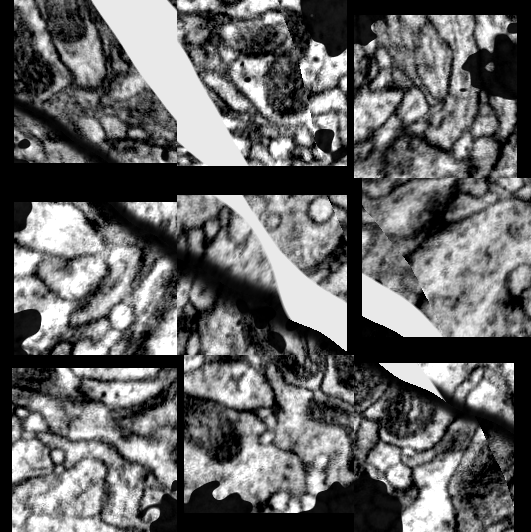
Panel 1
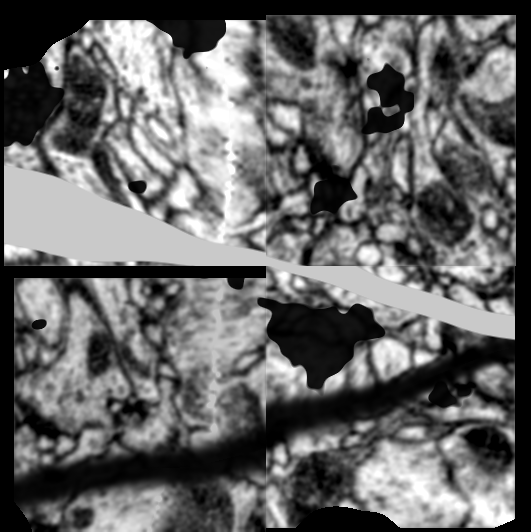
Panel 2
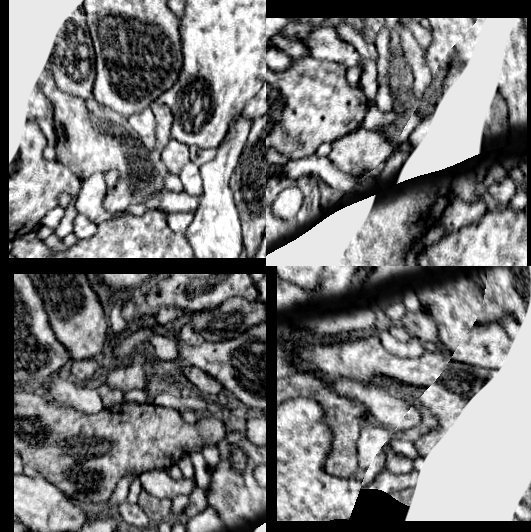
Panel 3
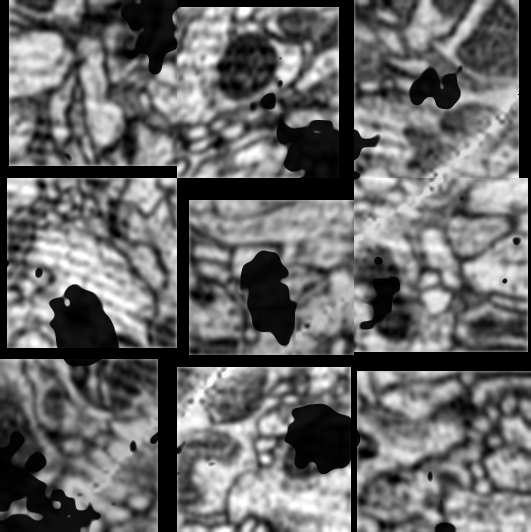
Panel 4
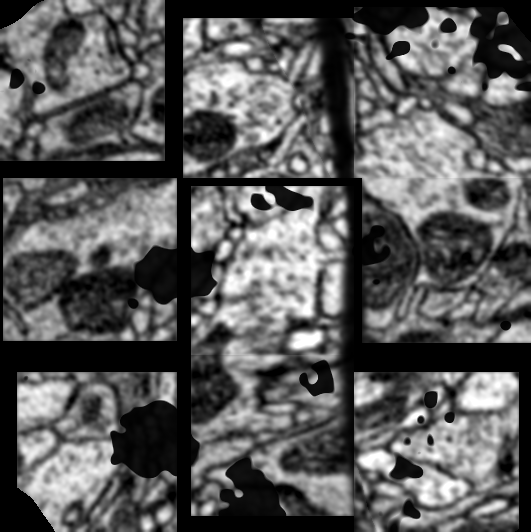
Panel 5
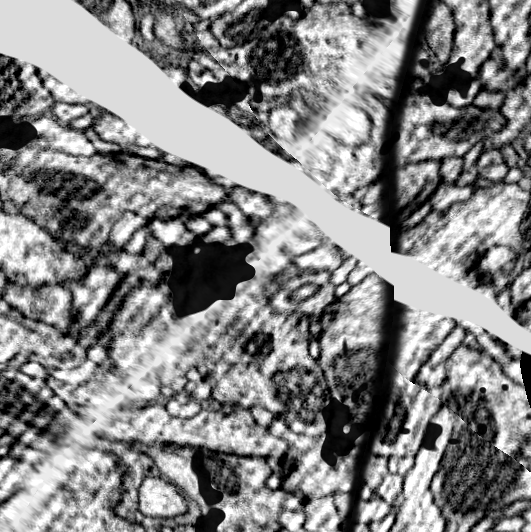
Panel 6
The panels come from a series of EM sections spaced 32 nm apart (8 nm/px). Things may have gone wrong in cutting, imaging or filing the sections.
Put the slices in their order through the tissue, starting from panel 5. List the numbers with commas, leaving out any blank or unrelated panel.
5, 4, 1, 3, 6, 2

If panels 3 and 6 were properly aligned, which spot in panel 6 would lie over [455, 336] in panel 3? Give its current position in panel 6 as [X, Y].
[223, 392]

